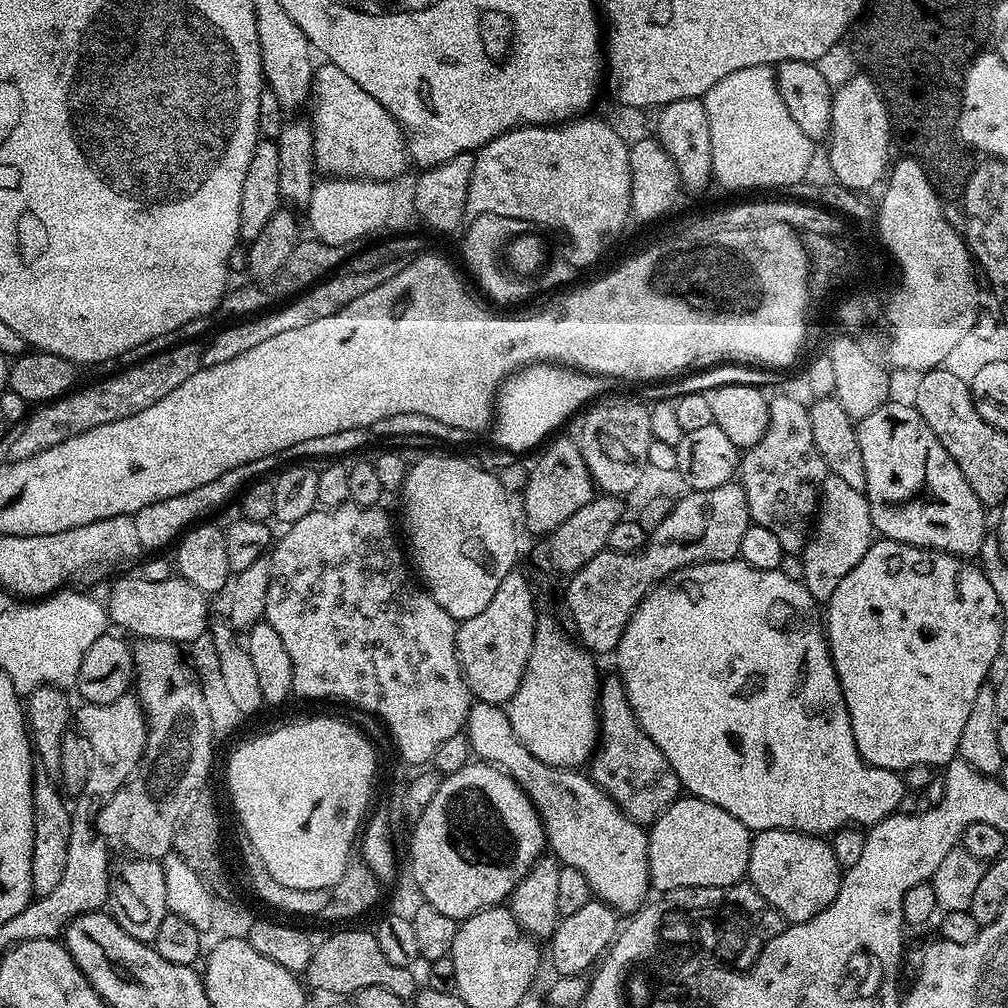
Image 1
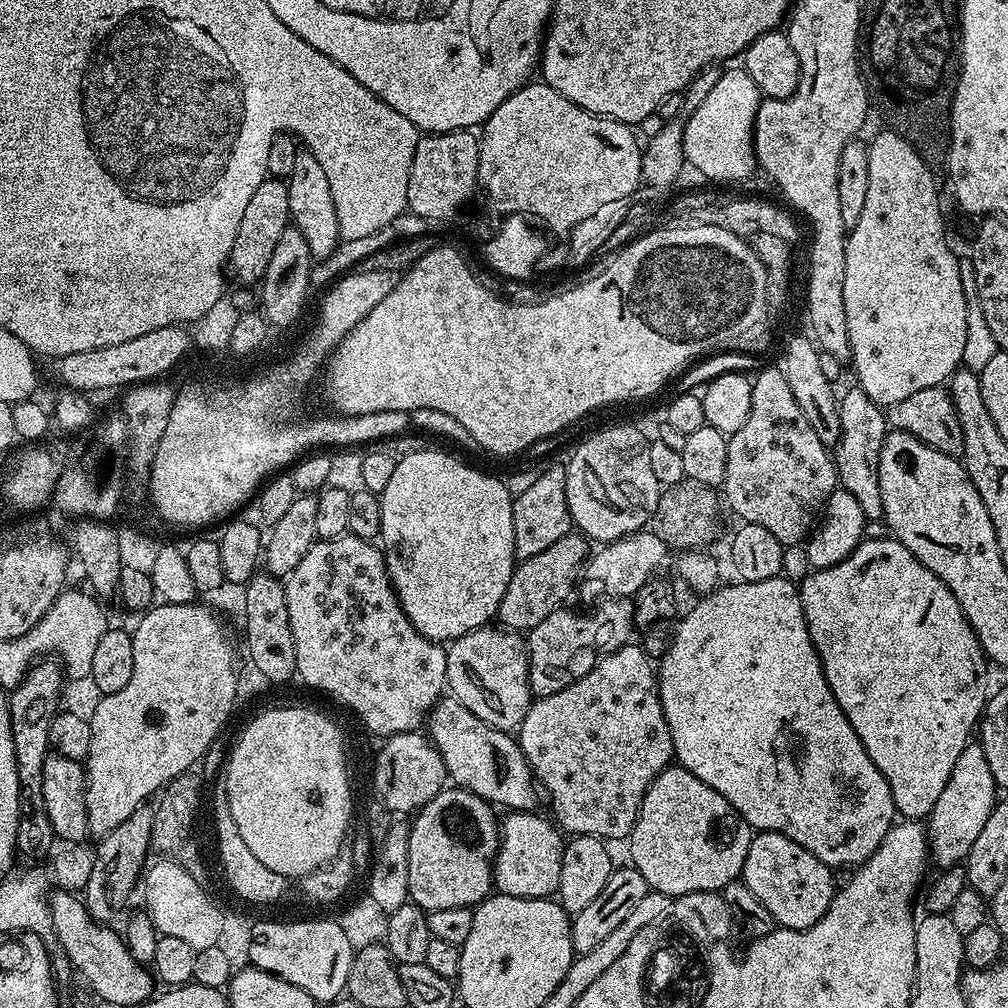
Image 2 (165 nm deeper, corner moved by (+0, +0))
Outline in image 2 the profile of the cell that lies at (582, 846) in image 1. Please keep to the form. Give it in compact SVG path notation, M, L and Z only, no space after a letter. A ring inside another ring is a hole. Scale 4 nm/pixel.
M448 694L445 695L435 706L432 707L432 711L429 712L426 721L426 735L431 740L432 745L438 750L438 754L442 754L442 762L446 762L446 770L448 771L448 779L455 787L465 788L467 792L473 792L478 794L478 798L488 801L493 806L499 806L504 810L511 810L513 812L531 812L537 807L536 805L536 792L538 796L538 785L536 778L532 774L532 767L528 765L528 759L522 754L520 749L519 739L511 731L504 731L502 729L496 729L493 725L488 725L481 718L476 717L472 711L468 710L462 702L456 700L455 696Z

